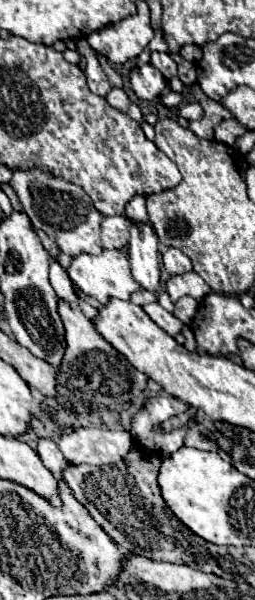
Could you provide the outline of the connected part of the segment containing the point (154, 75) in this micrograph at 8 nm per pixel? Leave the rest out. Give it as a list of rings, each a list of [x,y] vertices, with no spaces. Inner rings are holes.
[[[139,64],[139,66],[131,68],[129,84],[131,84],[131,90],[135,92],[137,98],[153,100],[153,98],[161,96],[163,88],[167,86],[167,80],[151,64]]]

